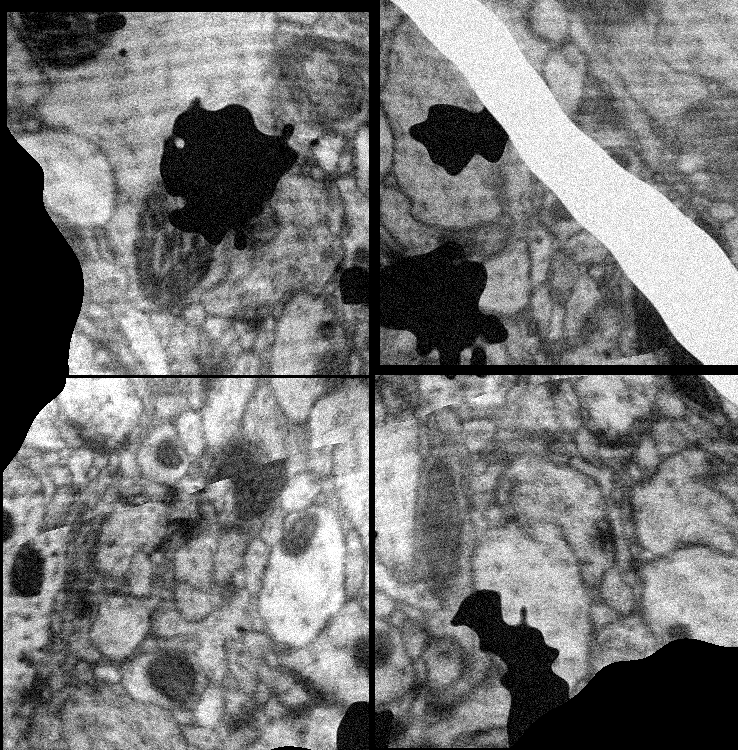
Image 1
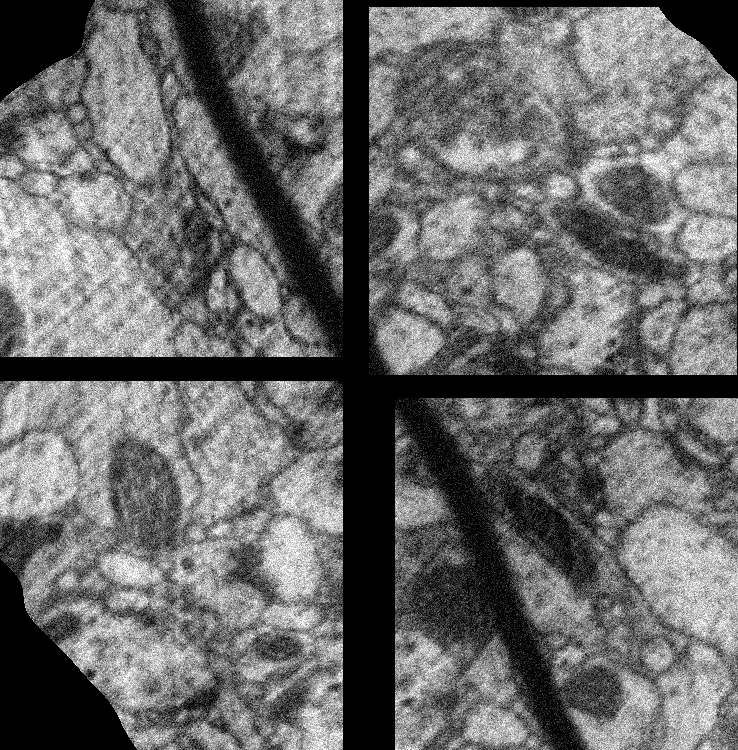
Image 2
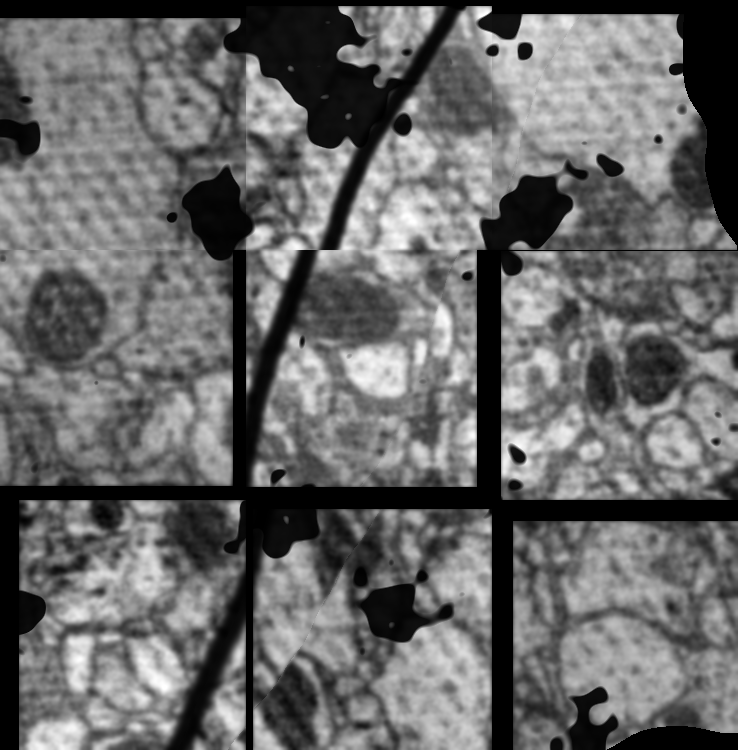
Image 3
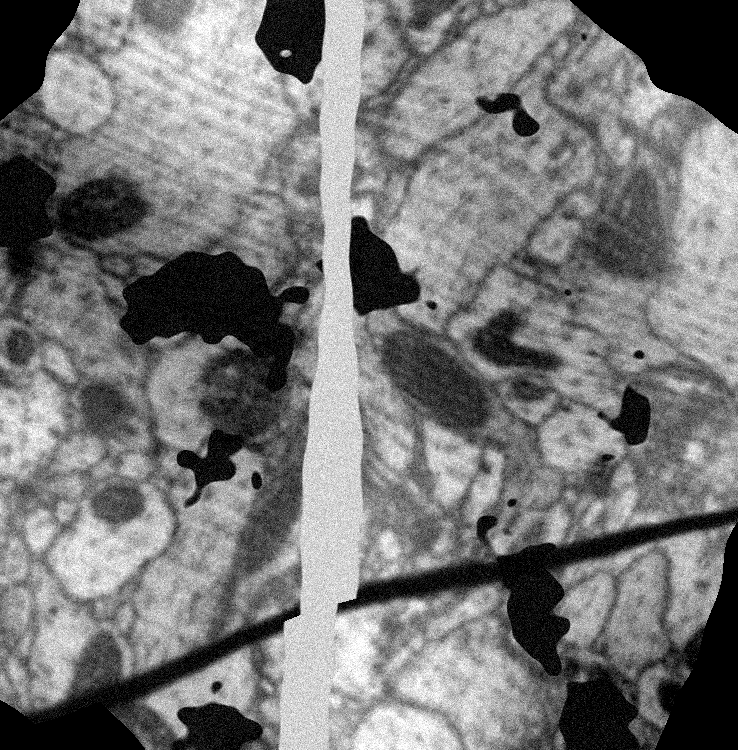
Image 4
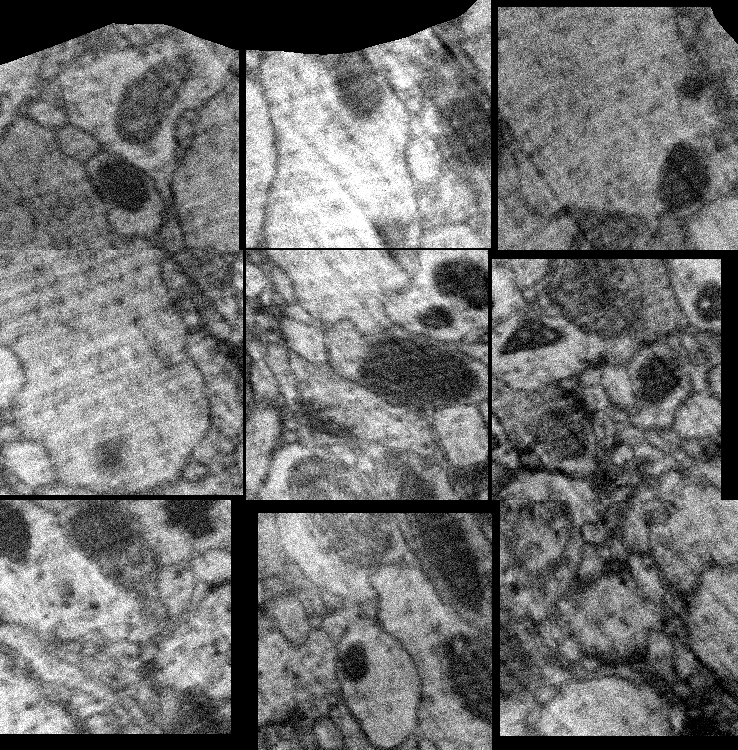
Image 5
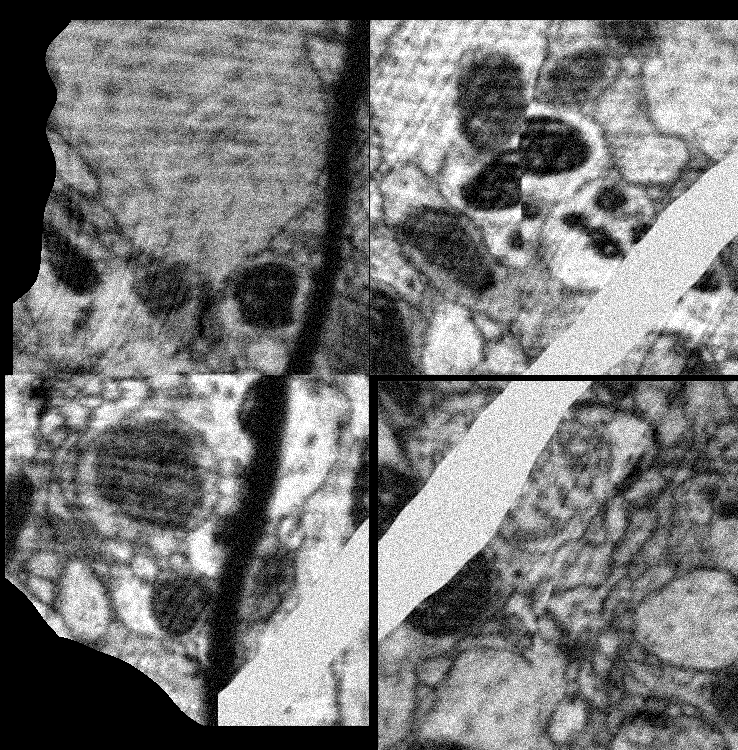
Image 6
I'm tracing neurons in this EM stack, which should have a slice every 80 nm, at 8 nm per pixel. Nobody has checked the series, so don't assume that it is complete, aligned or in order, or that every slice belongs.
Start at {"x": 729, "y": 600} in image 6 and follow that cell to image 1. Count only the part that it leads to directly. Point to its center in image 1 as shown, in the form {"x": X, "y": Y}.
{"x": 706, "y": 603}

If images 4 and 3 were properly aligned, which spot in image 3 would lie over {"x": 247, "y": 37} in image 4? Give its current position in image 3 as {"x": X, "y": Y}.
{"x": 87, "y": 112}

